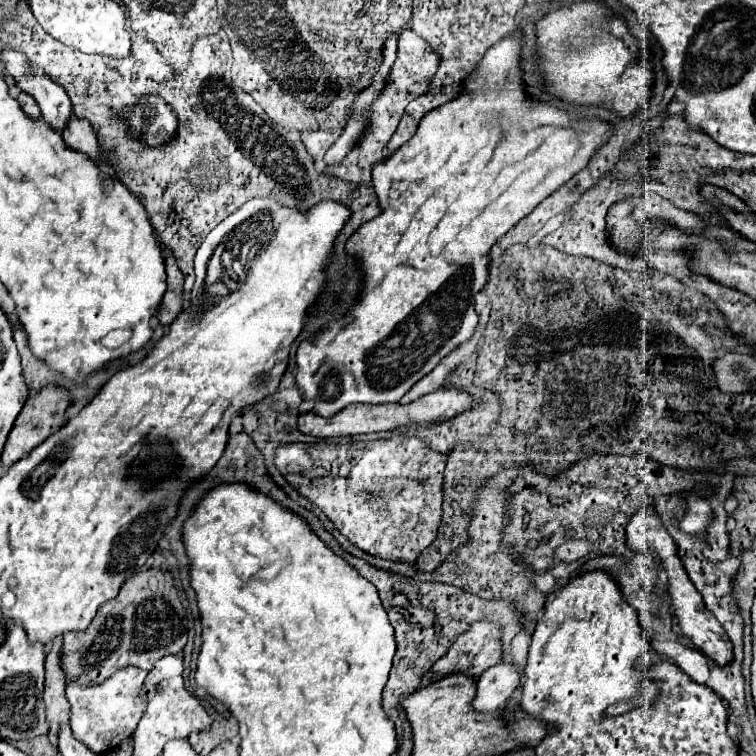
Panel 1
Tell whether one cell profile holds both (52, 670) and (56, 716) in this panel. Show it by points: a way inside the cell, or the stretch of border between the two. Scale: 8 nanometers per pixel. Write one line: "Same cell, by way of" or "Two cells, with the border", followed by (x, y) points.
Same cell, by way of (56, 693)

